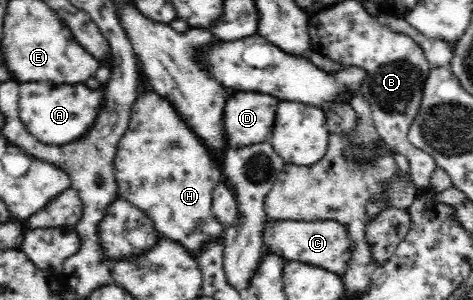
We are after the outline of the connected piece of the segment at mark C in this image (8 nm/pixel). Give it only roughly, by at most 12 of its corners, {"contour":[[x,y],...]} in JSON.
{"contour":[[269,220],[267,253],[345,273],[352,244],[337,221]]}

